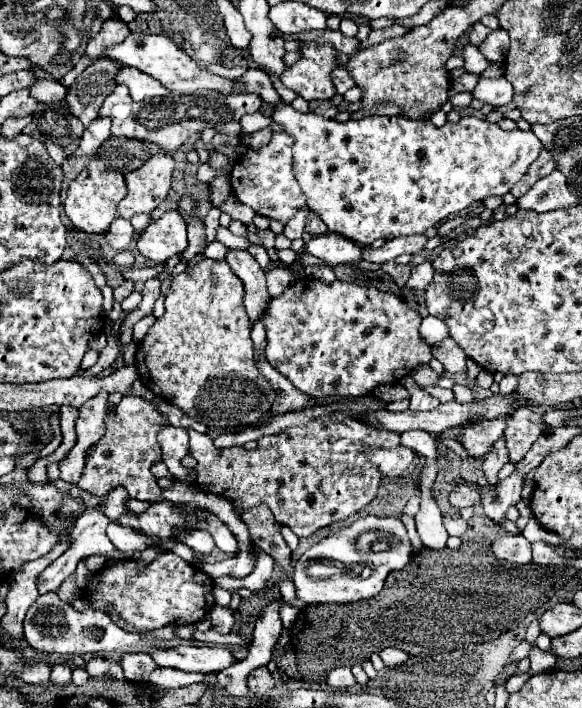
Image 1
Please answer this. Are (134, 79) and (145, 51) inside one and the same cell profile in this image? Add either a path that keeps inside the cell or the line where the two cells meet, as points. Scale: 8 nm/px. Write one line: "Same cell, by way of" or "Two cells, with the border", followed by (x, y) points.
Two cells, with the border (125, 67), (137, 68), (140, 72), (149, 74), (158, 82), (161, 82), (168, 90), (171, 90), (171, 93)

